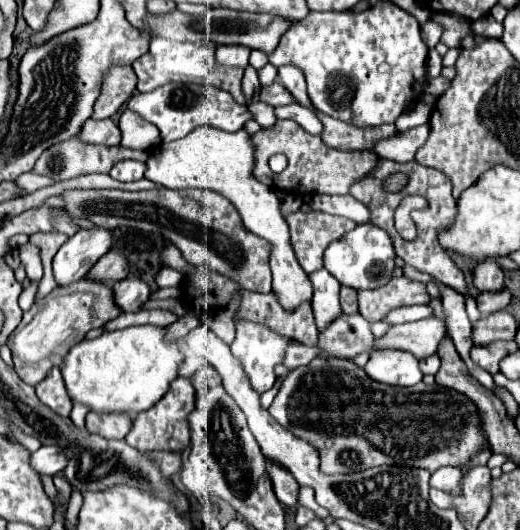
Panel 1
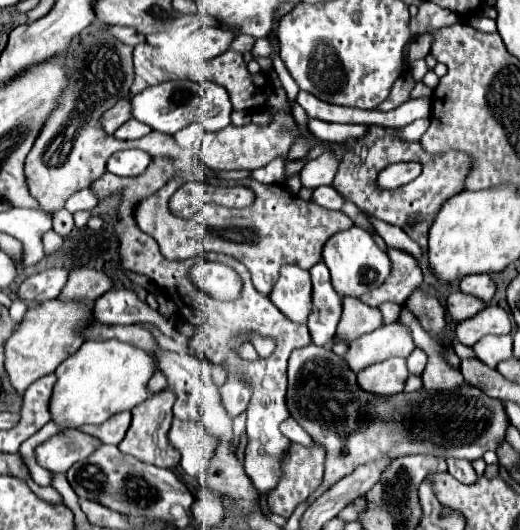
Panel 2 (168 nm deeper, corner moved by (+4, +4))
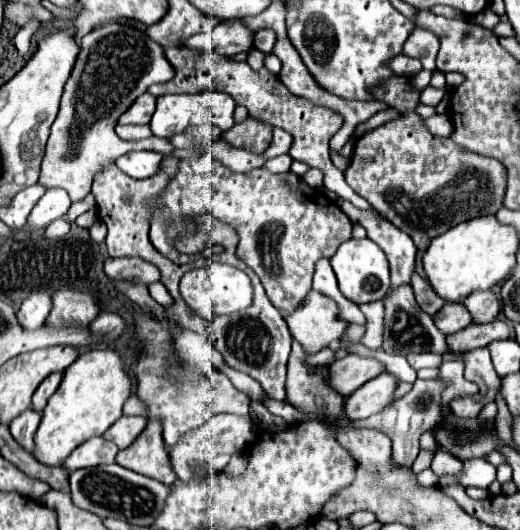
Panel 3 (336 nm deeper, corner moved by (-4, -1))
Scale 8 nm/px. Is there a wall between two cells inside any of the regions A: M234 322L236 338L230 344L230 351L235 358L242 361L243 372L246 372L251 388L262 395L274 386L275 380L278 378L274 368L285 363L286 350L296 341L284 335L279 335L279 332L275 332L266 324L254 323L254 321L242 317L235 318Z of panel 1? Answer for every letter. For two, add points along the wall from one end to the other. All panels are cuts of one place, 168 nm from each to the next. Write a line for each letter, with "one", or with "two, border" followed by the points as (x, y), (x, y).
A: one

